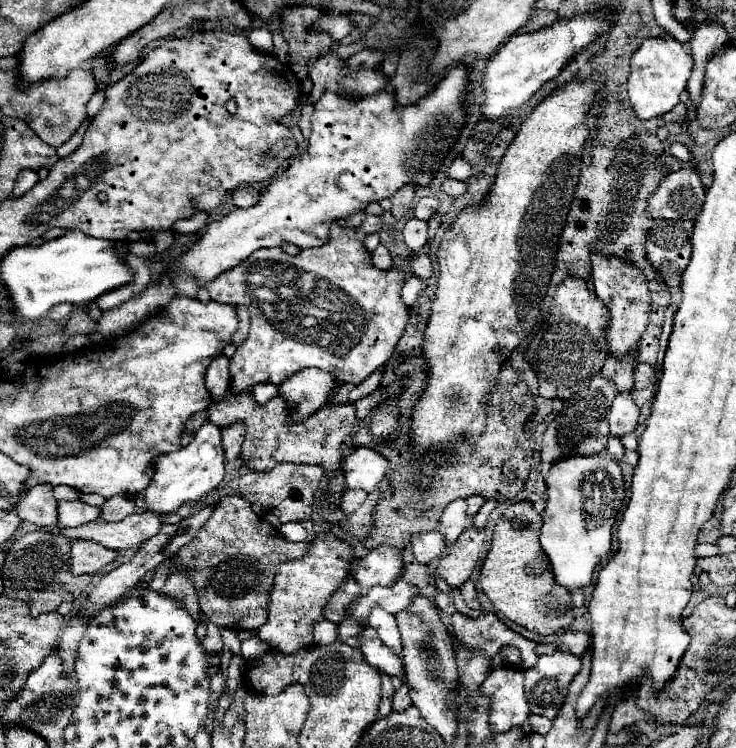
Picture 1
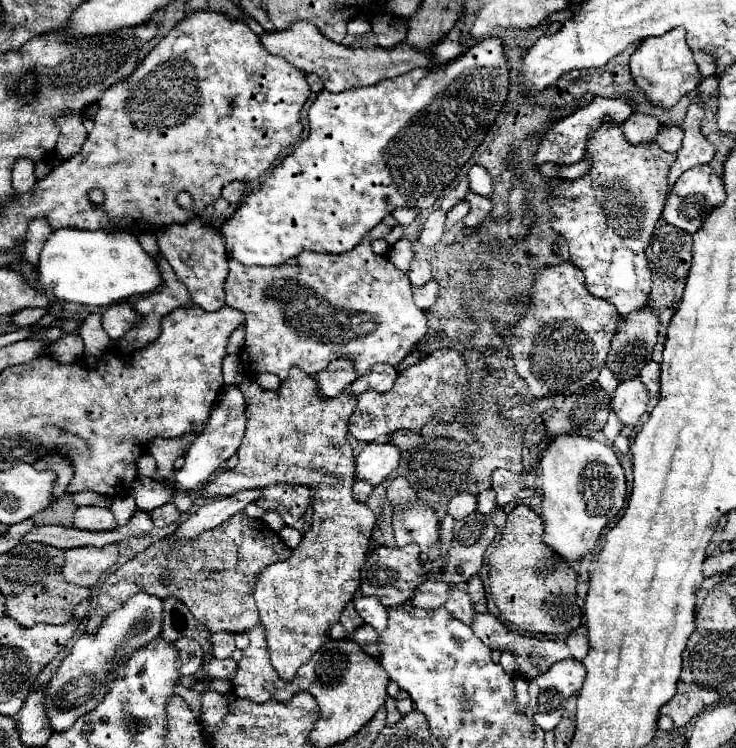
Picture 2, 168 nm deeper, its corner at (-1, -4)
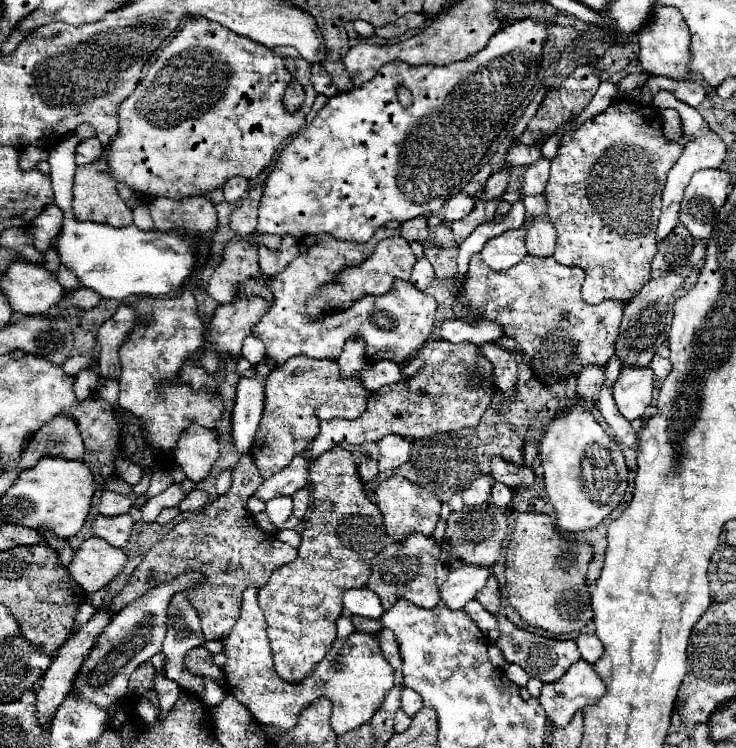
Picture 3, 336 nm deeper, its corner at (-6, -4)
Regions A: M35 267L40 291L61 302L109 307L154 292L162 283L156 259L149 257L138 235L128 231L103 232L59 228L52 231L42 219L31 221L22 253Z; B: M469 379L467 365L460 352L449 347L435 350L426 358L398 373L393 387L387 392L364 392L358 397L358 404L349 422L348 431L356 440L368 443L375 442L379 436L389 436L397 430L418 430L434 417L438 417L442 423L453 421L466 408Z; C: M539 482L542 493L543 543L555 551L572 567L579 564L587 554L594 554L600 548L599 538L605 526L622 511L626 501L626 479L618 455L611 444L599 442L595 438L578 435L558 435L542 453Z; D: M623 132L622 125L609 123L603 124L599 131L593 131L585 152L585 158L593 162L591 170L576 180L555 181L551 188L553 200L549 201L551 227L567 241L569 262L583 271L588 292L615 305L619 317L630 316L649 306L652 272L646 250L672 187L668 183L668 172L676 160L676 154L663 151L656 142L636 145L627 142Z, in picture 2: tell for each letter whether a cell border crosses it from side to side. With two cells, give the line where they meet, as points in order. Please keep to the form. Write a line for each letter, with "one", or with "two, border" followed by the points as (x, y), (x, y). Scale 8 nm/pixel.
A: two, border (52, 231), (44, 241), (35, 267)
B: one
C: one
D: one

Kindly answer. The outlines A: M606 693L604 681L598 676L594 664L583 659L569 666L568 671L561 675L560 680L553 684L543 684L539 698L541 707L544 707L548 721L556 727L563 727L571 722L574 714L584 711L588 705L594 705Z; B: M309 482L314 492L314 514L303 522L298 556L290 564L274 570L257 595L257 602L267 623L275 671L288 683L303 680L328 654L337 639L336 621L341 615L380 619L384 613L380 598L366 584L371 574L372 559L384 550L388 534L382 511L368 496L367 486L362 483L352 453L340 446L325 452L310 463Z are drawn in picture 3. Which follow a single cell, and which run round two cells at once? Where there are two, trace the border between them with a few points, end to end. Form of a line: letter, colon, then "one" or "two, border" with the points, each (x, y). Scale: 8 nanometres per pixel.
A: one
B: two, border (365, 587), (349, 587), (343, 592), (340, 602), (344, 613)

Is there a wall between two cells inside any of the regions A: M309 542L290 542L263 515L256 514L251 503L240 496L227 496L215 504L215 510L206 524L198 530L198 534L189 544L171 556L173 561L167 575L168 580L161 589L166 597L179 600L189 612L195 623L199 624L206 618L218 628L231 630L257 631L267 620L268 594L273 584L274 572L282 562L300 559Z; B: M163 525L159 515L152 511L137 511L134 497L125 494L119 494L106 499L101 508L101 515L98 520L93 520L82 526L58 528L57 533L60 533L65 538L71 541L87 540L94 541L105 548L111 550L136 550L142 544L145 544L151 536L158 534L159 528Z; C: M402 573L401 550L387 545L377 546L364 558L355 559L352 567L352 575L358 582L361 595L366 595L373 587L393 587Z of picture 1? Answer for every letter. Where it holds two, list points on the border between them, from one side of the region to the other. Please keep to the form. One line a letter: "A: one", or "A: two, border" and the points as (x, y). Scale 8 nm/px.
A: two, border (169, 577), (179, 570), (186, 576), (194, 588), (200, 614), (203, 617)
B: two, border (137, 511), (126, 515), (119, 521), (112, 522), (98, 519)
C: one

